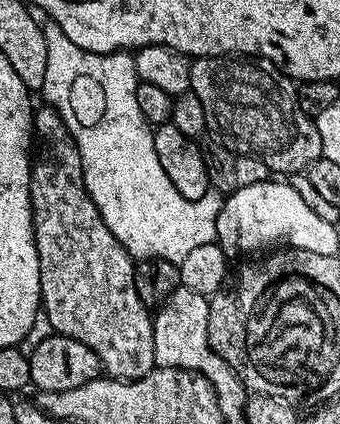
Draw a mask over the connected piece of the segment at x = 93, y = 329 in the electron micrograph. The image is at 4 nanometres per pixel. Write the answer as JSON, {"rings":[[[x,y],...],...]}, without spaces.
{"rings":[[[45,104],[39,105],[34,112],[34,133],[39,139],[42,137],[42,143],[39,146],[37,143],[36,157],[30,167],[30,203],[34,217],[36,252],[40,260],[41,309],[48,316],[51,331],[80,340],[80,344],[88,344],[88,348],[92,348],[92,352],[96,352],[103,371],[111,378],[119,378],[121,382],[131,382],[137,378],[148,376],[148,372],[152,372],[156,368],[154,364],[154,320],[151,311],[142,303],[136,292],[135,259],[131,258],[130,253],[120,244],[120,240],[116,240],[116,236],[112,236],[112,232],[108,232],[108,224],[104,224],[104,216],[100,216],[100,208],[96,208],[92,196],[88,196],[82,175],[82,161],[80,160],[78,145],[74,143],[74,137],[70,135],[68,128],[62,122],[60,112],[56,112],[56,108]]]}

